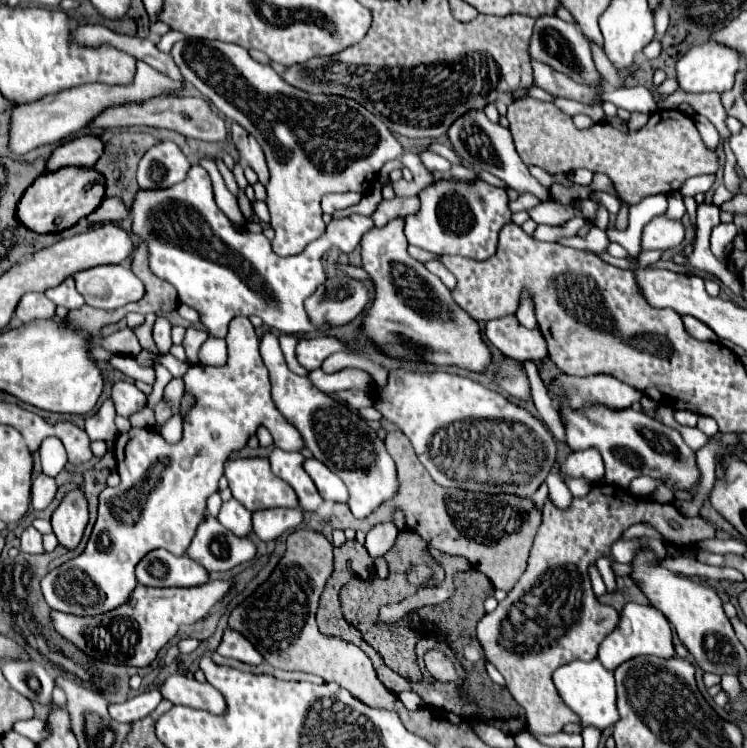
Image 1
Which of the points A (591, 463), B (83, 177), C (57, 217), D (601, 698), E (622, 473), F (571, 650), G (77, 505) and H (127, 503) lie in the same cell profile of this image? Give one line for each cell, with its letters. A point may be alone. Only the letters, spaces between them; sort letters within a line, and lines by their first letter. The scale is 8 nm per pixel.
A
B C
D
E
F
G
H

